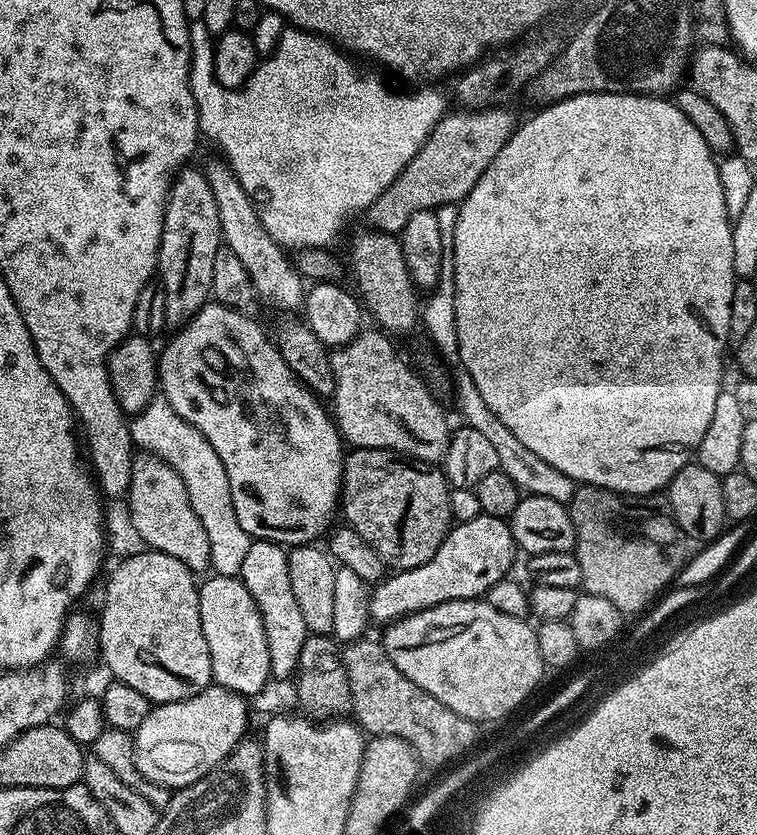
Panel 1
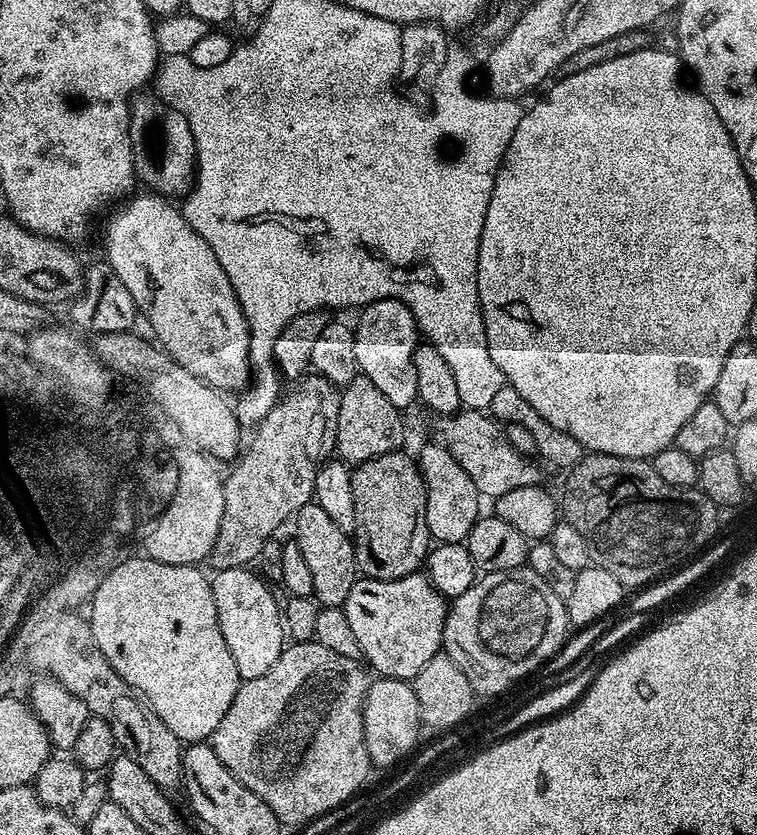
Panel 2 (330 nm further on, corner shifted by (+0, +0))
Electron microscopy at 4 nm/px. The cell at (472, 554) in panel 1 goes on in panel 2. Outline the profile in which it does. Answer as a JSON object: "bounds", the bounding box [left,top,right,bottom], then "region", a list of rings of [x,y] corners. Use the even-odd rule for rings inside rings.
{"bounds":[342,574,449,682],"region":[[[413,574],[397,580],[357,579],[342,607],[346,622],[350,622],[350,630],[354,630],[361,657],[369,665],[372,663],[380,671],[377,673],[381,677],[410,682],[418,674],[418,670],[422,670],[422,666],[426,666],[426,662],[430,662],[430,658],[441,651],[444,643],[444,619],[448,617],[449,605],[446,597],[432,585],[427,575]]]}

